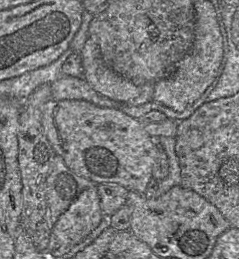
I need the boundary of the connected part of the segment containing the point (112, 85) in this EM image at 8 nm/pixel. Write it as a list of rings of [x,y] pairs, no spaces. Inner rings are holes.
[[[90,37],[81,52],[82,77],[99,94],[126,103],[141,94],[141,87],[113,71],[103,60],[98,44]]]

